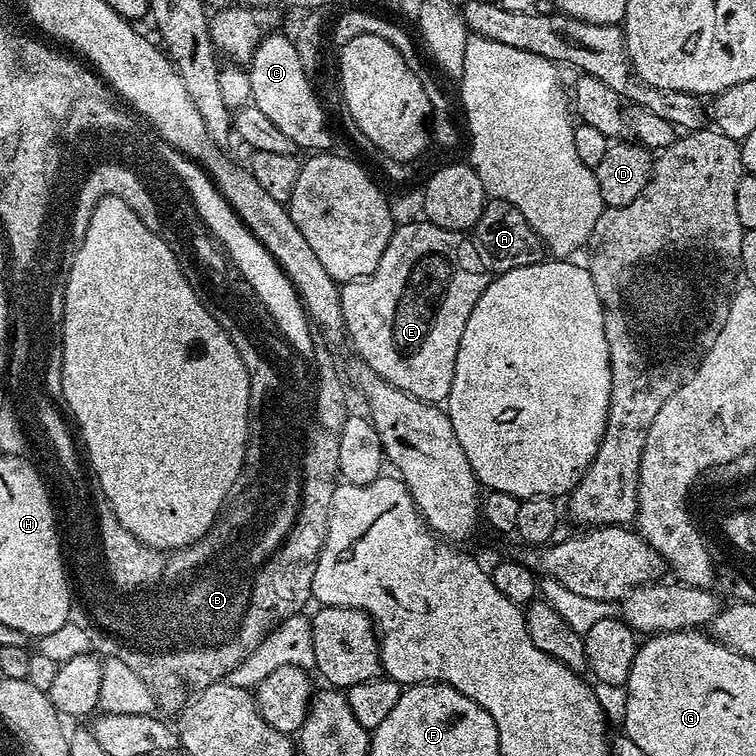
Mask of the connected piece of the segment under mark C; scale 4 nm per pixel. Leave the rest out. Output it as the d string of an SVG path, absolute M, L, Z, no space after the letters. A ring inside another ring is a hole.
M276 35L265 36L264 41L256 48L256 53L252 55L250 67L247 69L252 91L251 103L262 110L282 130L282 134L286 134L286 138L296 144L297 149L331 149L332 132L324 121L324 108L312 89L310 75L303 69L293 41L288 36Z

